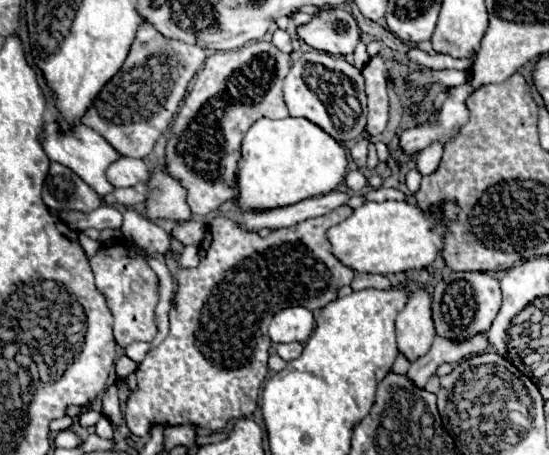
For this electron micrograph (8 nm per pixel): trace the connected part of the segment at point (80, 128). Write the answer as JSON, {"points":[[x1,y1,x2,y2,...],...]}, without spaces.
{"points":[[48,123,44,125,44,137,42,137,42,145,44,145,44,151,46,155,50,157,50,161,56,161,56,163,62,163,66,165,68,169,72,169,78,177,82,177,100,197,104,197,106,193,112,193,114,187,110,185,110,181,106,179,106,169,118,161,122,155,100,135,96,133,94,129,78,123,72,131,64,133,60,131,58,123]]}

